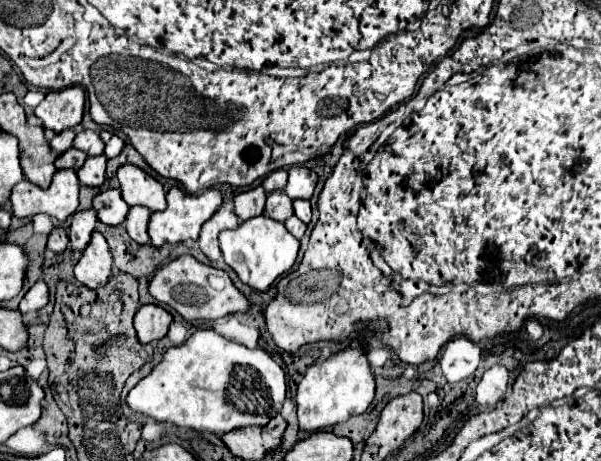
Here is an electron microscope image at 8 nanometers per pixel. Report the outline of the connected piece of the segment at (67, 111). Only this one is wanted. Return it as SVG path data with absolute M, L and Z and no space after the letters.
M70 86L66 90L48 92L46 98L34 108L34 114L42 120L44 128L60 132L80 124L84 108L86 108L84 90L80 86Z

